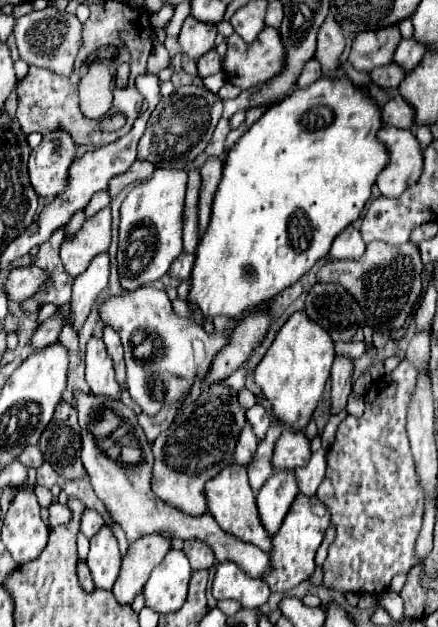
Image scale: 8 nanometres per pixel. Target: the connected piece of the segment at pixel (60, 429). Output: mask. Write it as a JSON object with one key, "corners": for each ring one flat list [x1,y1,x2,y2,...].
{"corners":[[60,402,40,436,40,448,44,460,64,478,80,480,84,476,84,464,80,460,80,424,76,408]]}

